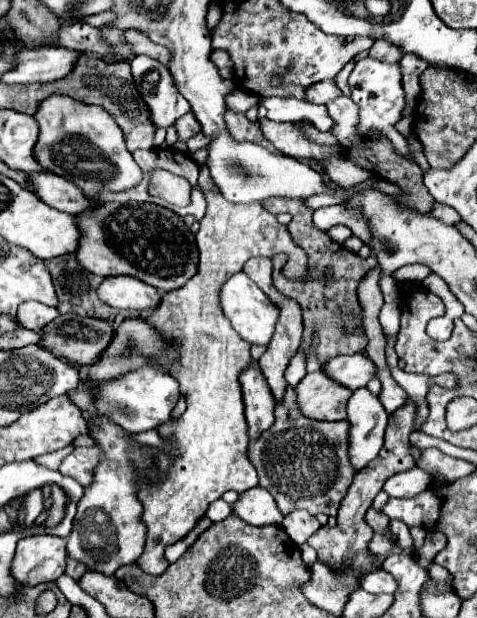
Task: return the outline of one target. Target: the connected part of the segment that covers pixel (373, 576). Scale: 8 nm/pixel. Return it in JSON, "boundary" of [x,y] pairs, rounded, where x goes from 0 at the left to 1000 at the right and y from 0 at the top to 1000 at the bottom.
{"boundary":[[[782,922],[782,926],[769,926],[761,935],[757,935],[757,951],[765,958],[782,958],[782,961],[795,961],[795,958],[807,958],[807,961],[824,961],[828,958],[828,948],[832,942],[820,935],[820,929],[811,929],[807,922]]]}

